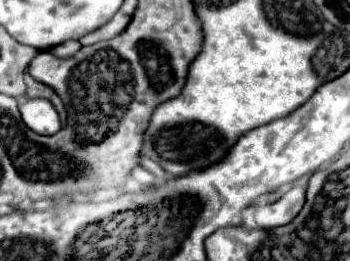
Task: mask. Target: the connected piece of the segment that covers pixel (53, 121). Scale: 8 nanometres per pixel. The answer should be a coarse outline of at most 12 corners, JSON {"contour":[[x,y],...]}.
{"contour":[[49,99],[19,105],[25,125],[39,135],[61,129]]}

